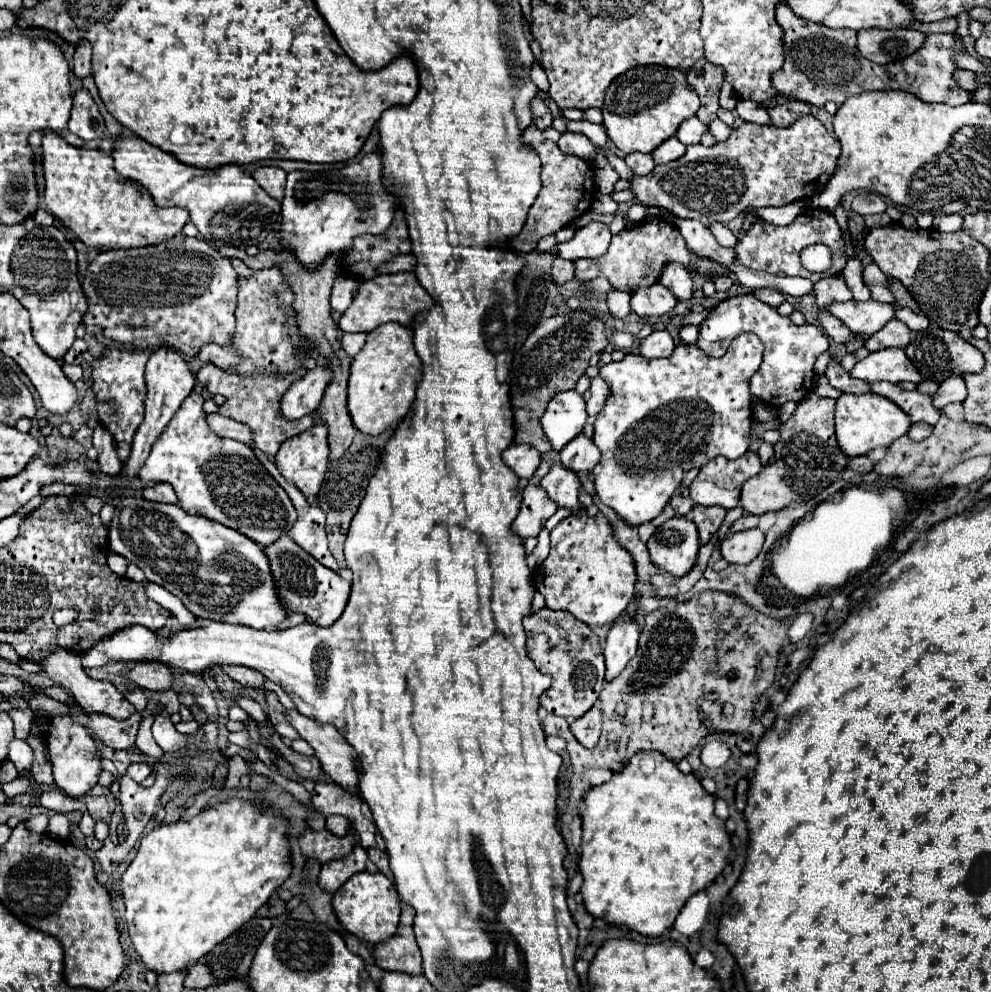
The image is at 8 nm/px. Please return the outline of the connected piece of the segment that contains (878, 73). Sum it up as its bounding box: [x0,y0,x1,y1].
[772,5,972,107]

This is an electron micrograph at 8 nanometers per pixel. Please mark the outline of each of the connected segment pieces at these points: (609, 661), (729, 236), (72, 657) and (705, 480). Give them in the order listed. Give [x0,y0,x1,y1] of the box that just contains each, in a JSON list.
[[604,617,638,681],[710,223,736,247],[40,647,134,721],[690,451,762,509]]

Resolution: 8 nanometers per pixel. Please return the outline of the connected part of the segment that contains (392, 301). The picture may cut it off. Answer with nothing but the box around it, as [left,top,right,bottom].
[340,271,434,333]

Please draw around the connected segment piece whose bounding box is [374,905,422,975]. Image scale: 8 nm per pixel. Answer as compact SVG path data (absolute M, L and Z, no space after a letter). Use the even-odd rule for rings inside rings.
M402 905L402 917L396 935L374 947L374 959L378 967L382 967L384 971L422 975L422 957L414 939L412 923L414 923L412 907Z

